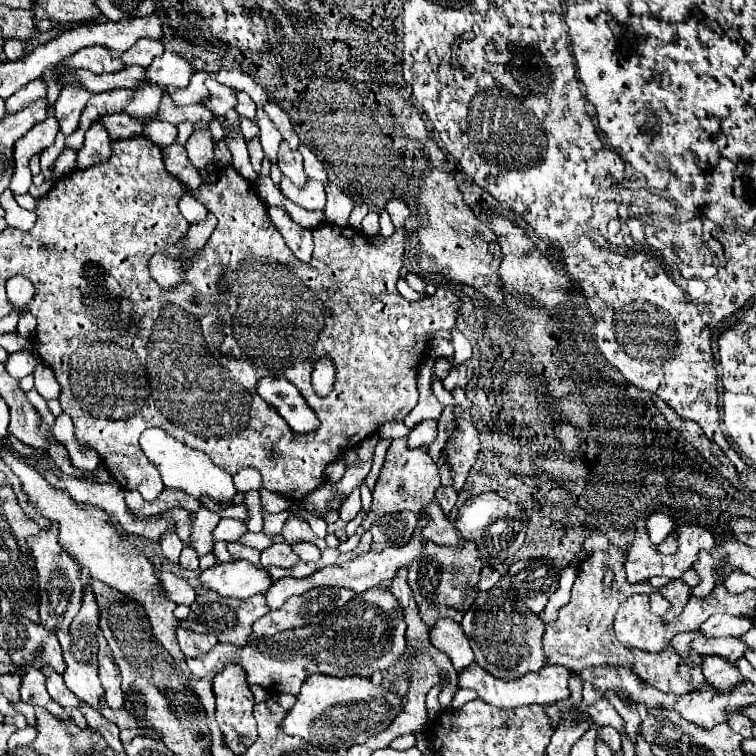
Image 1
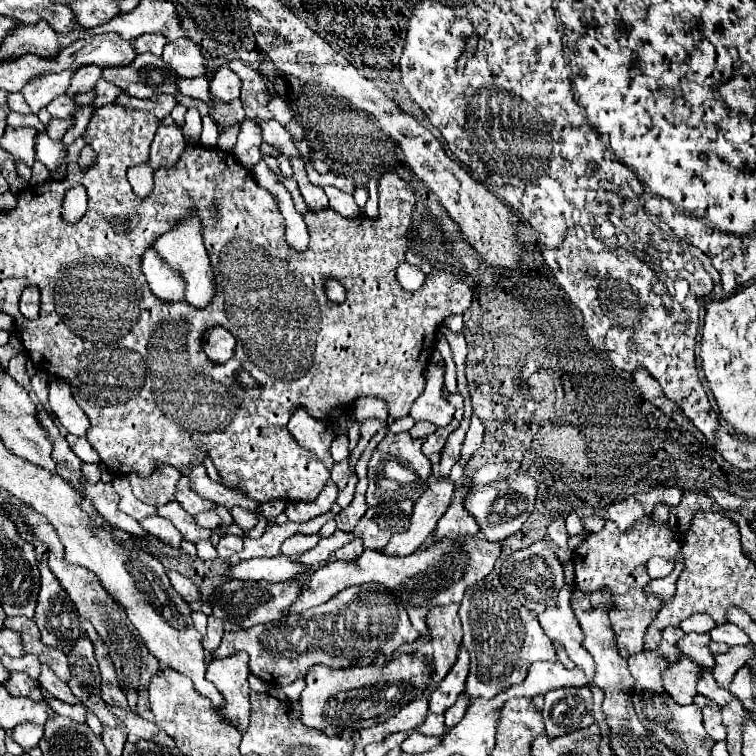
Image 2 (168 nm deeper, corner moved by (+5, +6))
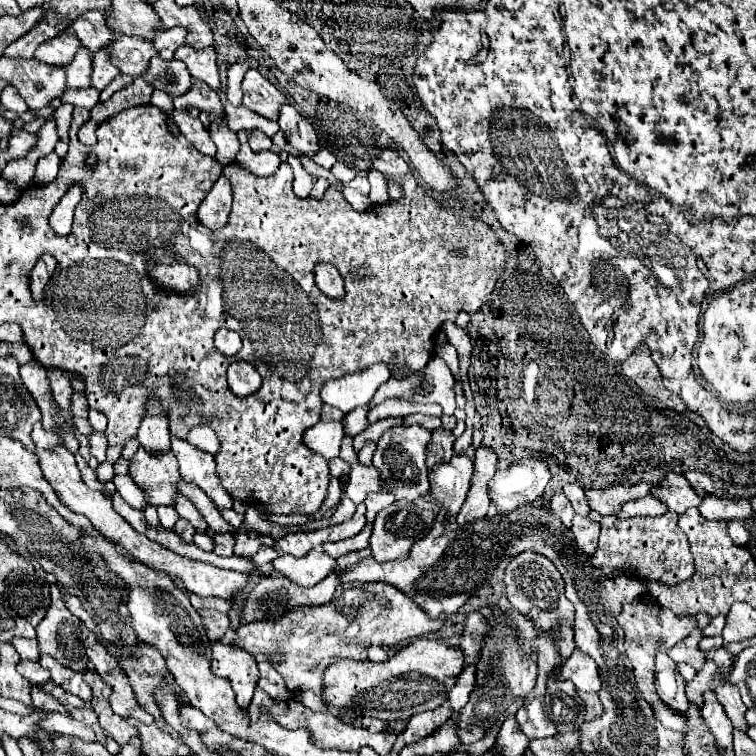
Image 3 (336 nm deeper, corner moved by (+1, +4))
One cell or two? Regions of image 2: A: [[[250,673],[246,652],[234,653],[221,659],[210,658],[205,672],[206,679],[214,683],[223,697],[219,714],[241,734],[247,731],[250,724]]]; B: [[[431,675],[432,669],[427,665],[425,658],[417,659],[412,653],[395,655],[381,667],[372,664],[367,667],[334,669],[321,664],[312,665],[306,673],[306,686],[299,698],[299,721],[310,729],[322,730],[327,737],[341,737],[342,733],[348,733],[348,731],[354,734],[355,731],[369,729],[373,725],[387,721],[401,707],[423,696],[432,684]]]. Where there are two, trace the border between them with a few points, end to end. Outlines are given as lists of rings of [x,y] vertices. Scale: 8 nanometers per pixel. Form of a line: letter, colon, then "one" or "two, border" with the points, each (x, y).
A: one
B: one

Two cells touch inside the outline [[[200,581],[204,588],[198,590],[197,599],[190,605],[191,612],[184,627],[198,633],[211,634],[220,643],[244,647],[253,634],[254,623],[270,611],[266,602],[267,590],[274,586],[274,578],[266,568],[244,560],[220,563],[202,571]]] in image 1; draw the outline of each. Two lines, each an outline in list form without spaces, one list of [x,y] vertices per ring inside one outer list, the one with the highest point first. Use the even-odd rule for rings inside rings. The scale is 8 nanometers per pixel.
[[[244,560],[220,563],[202,571],[200,581],[204,588],[216,591],[222,597],[247,599],[265,594],[274,586],[274,578],[266,568]]]
[[[202,588],[198,590],[197,599],[190,605],[191,612],[184,622],[184,627],[198,633],[211,634],[220,643],[232,643],[244,647],[253,634],[254,623],[270,611],[266,595],[258,594],[247,599],[222,597],[216,591]]]

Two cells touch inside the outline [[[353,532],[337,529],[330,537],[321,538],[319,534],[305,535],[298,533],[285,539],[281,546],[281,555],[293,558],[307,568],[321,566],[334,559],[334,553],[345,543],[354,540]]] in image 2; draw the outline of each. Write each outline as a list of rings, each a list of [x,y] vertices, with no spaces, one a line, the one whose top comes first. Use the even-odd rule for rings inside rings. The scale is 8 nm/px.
[[[337,529],[330,537],[320,538],[313,549],[298,555],[294,560],[307,568],[327,564],[327,562],[334,559],[334,553],[337,549],[340,549],[345,543],[351,542],[354,538],[353,532]]]
[[[298,533],[297,535],[292,535],[288,539],[285,539],[281,546],[281,555],[293,558],[298,557],[305,551],[313,549],[320,540],[319,534],[316,535],[305,535]]]

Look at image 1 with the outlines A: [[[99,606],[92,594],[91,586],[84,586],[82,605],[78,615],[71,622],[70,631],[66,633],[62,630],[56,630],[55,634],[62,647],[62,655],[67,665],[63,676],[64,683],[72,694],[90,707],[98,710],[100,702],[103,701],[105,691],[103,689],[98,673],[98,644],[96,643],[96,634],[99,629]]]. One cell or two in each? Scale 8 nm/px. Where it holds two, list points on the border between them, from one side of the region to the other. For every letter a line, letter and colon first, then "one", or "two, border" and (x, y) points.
A: one

